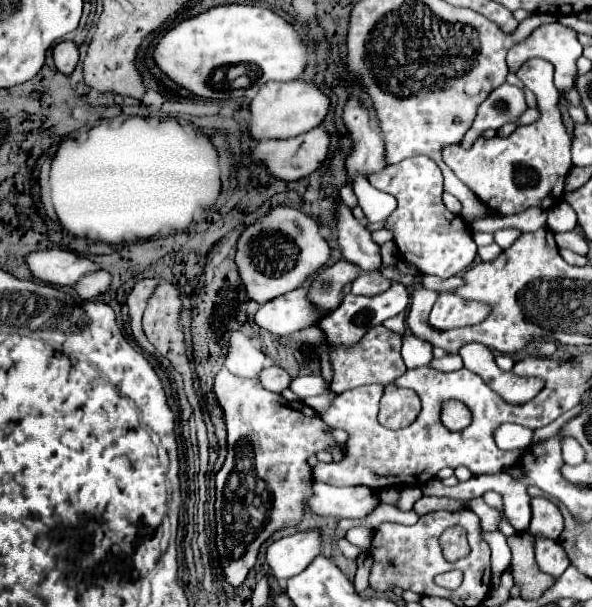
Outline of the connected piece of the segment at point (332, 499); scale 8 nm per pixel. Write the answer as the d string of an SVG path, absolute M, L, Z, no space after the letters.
M314 481L308 505L320 517L366 517L382 501L378 491L368 487L334 487Z

